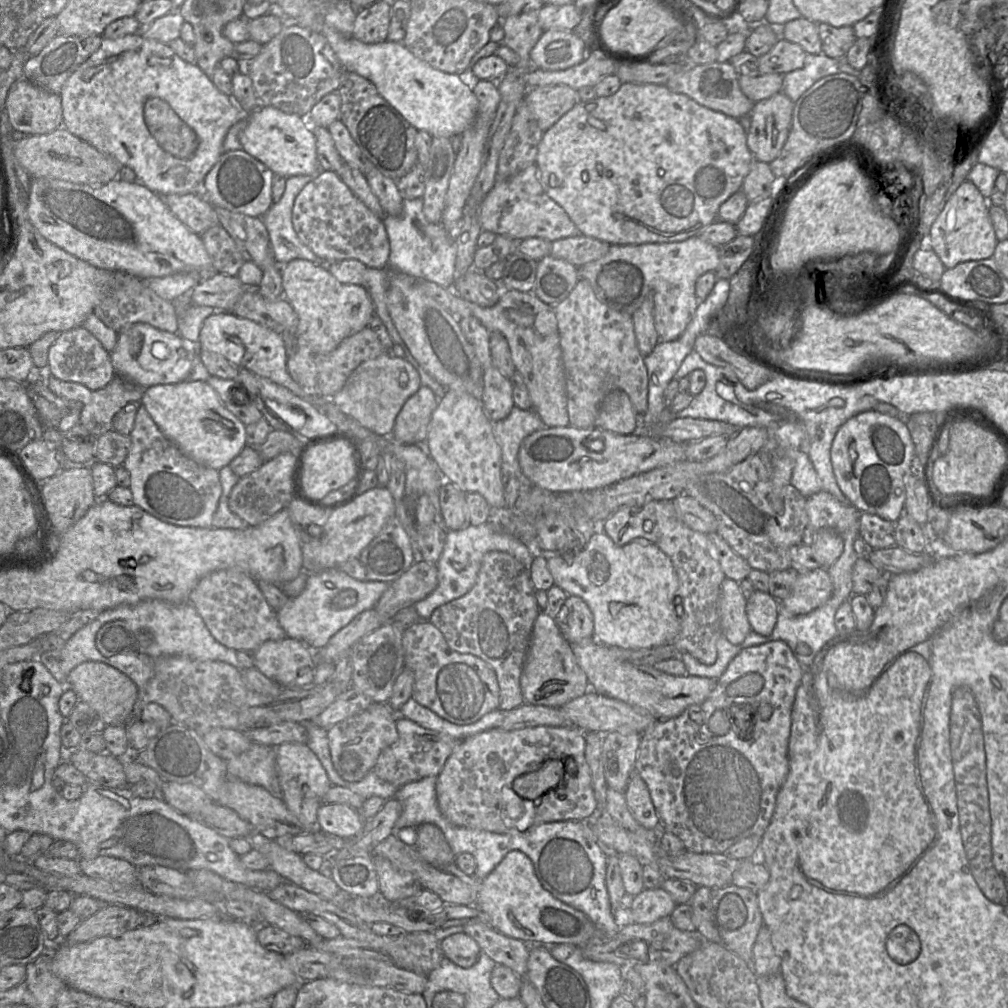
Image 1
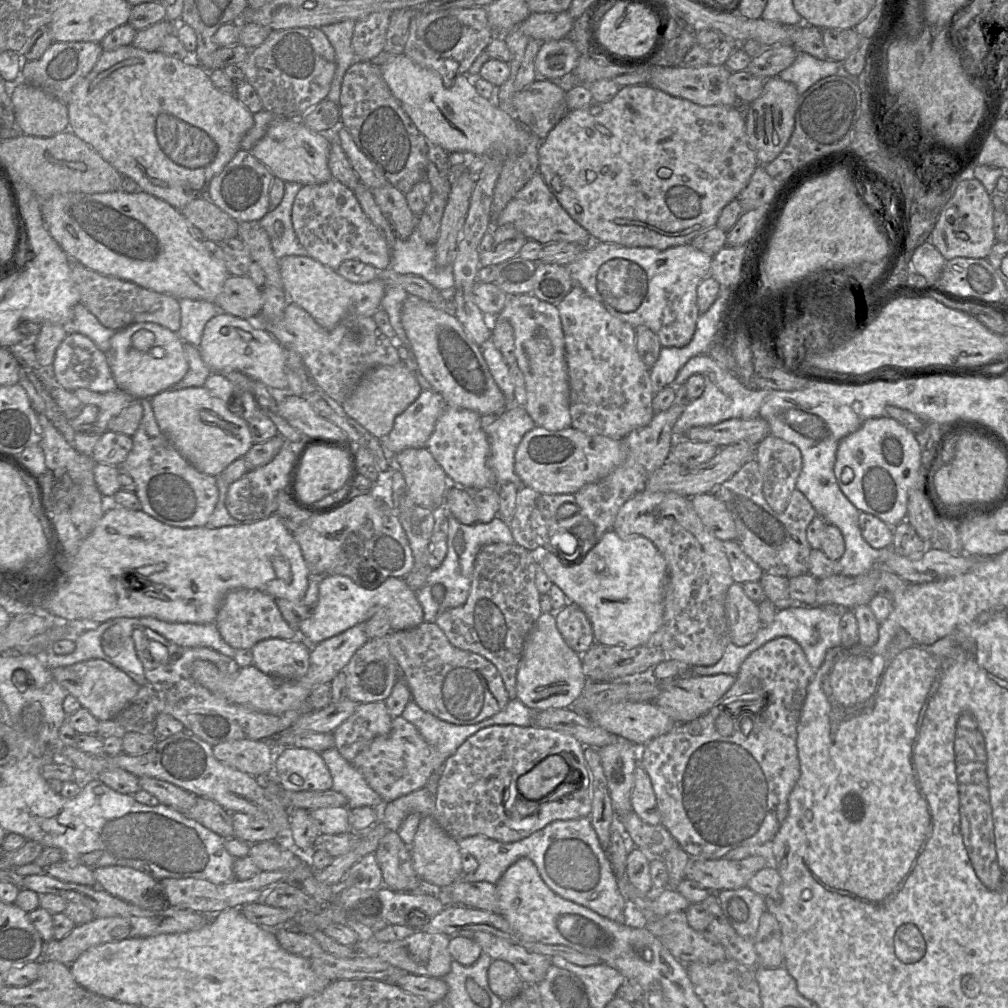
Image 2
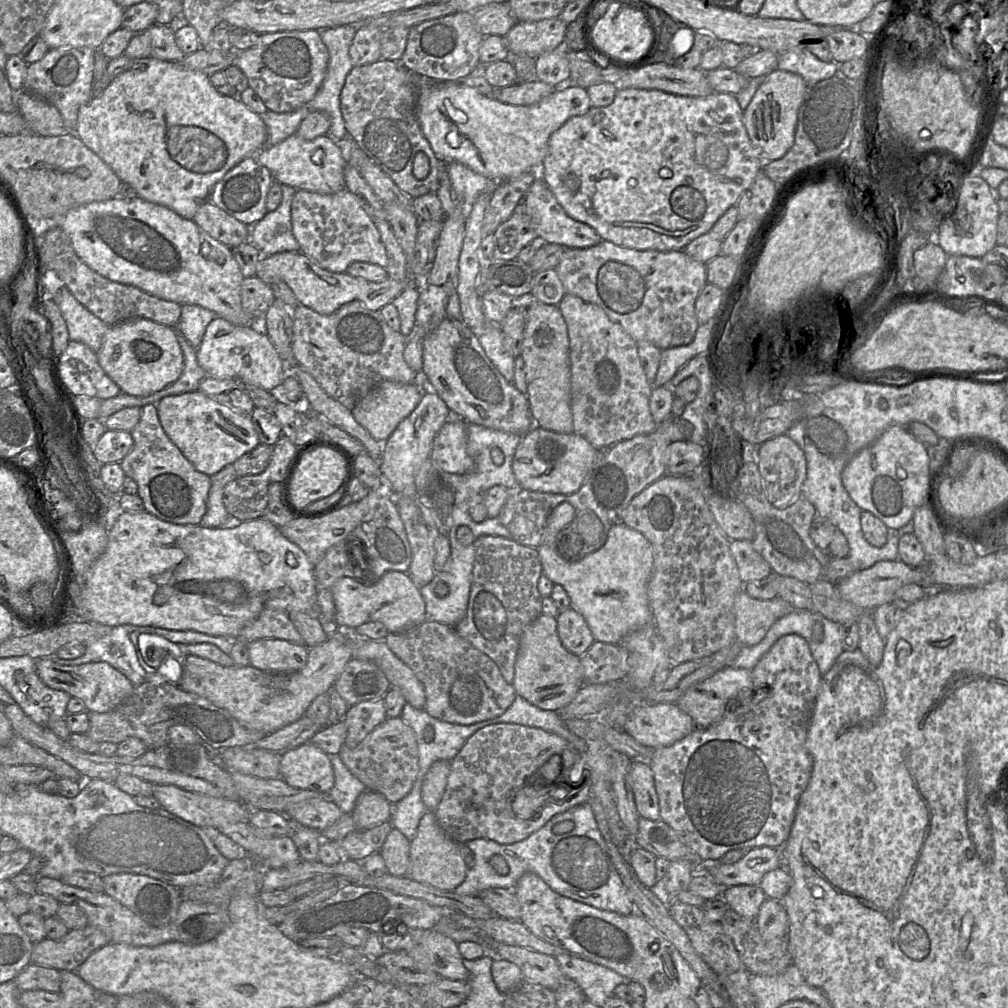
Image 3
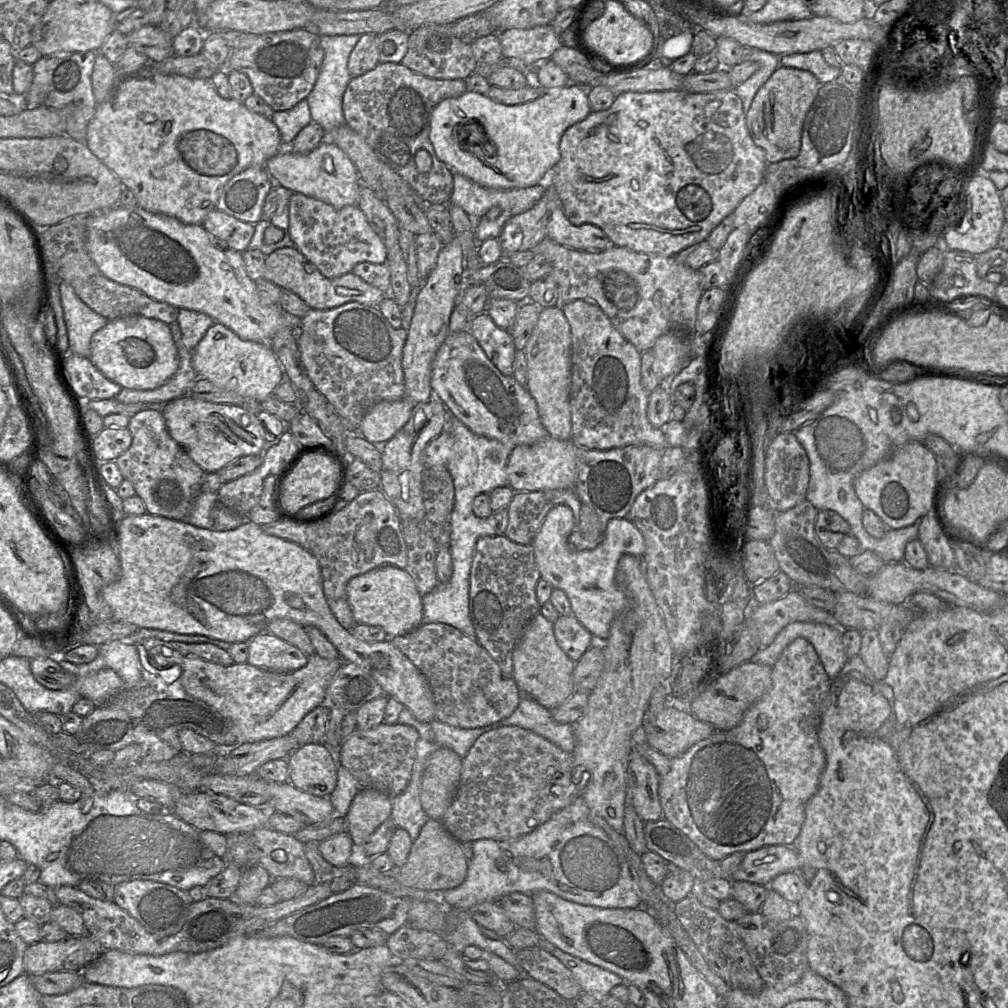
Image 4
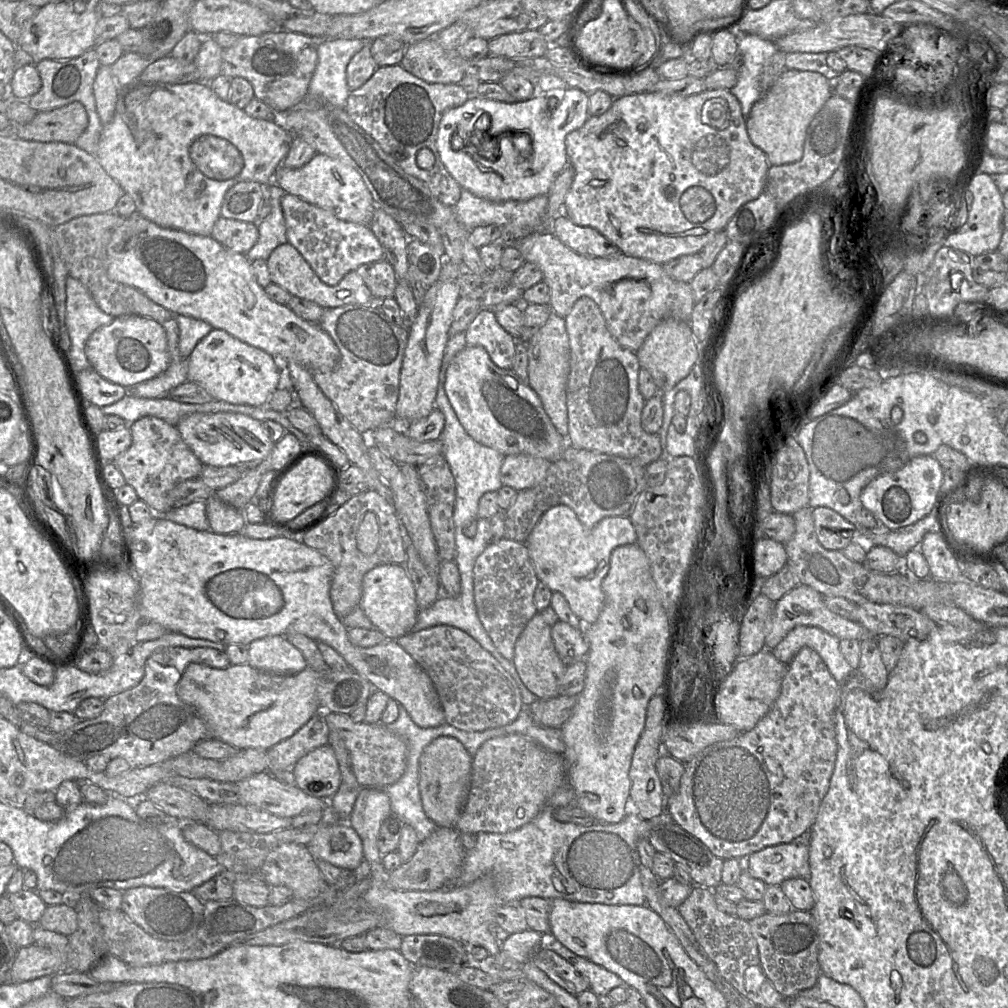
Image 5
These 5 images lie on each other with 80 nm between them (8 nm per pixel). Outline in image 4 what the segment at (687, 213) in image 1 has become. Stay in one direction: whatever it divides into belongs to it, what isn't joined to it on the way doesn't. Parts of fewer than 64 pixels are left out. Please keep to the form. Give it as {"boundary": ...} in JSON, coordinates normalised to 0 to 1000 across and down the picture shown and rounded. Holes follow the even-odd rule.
{"boundary":[[[727,87],[700,92],[687,92],[677,88],[616,92],[610,95],[603,108],[586,110],[580,118],[565,125],[557,136],[555,148],[556,159],[549,165],[541,181],[551,187],[563,217],[570,224],[580,221],[592,224],[610,244],[659,255],[670,254],[677,248],[700,238],[706,228],[758,180],[762,163],[758,149],[748,142],[743,133],[736,100]]]}

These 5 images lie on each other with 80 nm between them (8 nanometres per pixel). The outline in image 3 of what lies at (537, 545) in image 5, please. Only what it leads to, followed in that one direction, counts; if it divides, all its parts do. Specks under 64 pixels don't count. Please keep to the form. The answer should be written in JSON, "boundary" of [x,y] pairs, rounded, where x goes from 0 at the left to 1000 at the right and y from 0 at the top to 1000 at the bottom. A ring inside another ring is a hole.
{"boundary":[[[559,498],[546,509],[538,530],[536,541],[532,544],[538,562],[538,568],[548,578],[559,581],[563,589],[566,602],[581,615],[590,636],[614,639],[624,628],[648,618],[648,610],[642,588],[642,579],[646,572],[649,551],[646,539],[632,526],[621,522],[616,517],[608,520],[603,528],[600,540],[590,548],[574,556],[563,556],[556,551],[553,537],[558,538],[558,526],[563,524],[570,513],[569,503]]]}

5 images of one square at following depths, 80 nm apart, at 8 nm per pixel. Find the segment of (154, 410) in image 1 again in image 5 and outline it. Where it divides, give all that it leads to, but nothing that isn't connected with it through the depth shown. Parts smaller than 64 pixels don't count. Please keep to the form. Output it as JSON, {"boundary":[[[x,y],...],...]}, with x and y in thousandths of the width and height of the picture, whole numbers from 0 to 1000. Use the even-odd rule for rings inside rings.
{"boundary":[[[192,410],[181,415],[175,425],[202,462],[255,460],[268,450],[273,440],[262,427],[260,419],[239,410]]]}

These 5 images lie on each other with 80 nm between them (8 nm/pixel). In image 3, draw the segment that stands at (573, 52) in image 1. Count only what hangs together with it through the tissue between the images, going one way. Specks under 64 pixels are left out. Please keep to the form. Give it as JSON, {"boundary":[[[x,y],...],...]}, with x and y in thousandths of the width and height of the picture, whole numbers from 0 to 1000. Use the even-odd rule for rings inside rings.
{"boundary":[[[553,48],[544,51],[531,60],[530,76],[550,86],[557,86],[563,82],[565,75],[563,50]]]}

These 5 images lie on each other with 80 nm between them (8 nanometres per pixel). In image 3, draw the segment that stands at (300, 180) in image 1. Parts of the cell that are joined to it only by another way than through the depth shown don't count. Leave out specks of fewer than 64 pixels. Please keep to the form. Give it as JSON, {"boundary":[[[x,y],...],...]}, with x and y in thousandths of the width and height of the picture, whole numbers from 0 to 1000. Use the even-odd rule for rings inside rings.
{"boundary":[[[280,183],[279,188],[280,197],[277,204],[272,209],[265,209],[259,218],[249,224],[247,240],[260,254],[298,249],[289,221],[289,202],[295,188],[283,183]]]}

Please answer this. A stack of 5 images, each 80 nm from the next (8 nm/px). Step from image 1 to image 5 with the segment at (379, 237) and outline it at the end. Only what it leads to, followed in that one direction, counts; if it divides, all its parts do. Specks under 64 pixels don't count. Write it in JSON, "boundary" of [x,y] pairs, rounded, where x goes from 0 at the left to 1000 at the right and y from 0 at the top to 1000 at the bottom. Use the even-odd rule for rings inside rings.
{"boundary":[[[283,191],[281,193],[279,205],[282,211],[286,240],[297,249],[322,282],[332,284],[343,272],[348,269],[353,269],[359,262],[382,257],[381,247],[366,223],[338,218],[329,210],[308,202],[288,191]]]}

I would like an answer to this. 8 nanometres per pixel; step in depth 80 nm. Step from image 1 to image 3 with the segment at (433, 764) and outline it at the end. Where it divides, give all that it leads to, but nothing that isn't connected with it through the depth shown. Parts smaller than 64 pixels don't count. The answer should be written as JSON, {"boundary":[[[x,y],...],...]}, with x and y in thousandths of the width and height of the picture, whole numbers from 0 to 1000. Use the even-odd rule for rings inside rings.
{"boundary":[[[397,711],[384,712],[353,742],[340,739],[335,748],[341,759],[364,783],[379,788],[388,798],[399,794],[414,772],[416,750],[413,729]]]}

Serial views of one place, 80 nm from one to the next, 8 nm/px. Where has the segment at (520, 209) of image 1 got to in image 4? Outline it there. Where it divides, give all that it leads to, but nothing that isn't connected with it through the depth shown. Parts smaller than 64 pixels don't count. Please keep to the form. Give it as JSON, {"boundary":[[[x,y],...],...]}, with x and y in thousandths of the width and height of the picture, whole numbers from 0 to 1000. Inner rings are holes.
{"boundary":[[[557,203],[547,210],[542,234],[556,243],[574,249],[597,250],[609,243],[590,223],[568,223],[561,214]]]}

